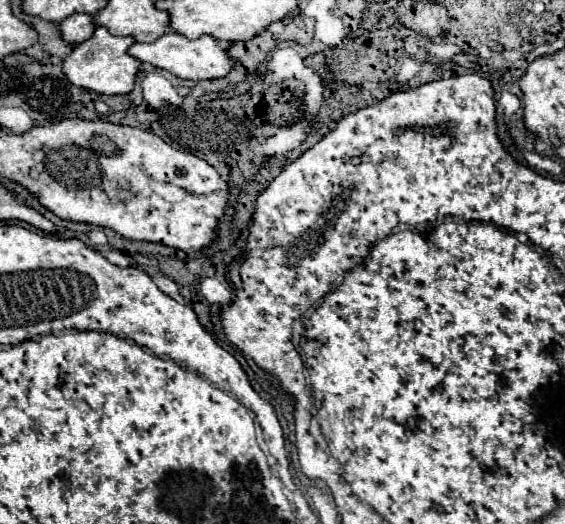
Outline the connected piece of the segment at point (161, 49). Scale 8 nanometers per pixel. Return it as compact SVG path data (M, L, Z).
M167 32L163 38L159 38L159 42L151 42L151 44L135 42L129 48L129 54L139 58L141 62L149 62L149 64L153 64L157 68L169 70L177 78L195 80L195 82L197 80L219 80L219 78L225 78L235 66L235 60L227 54L227 50L221 48L213 36L207 36L207 34L203 34L197 40L189 40L183 34Z

